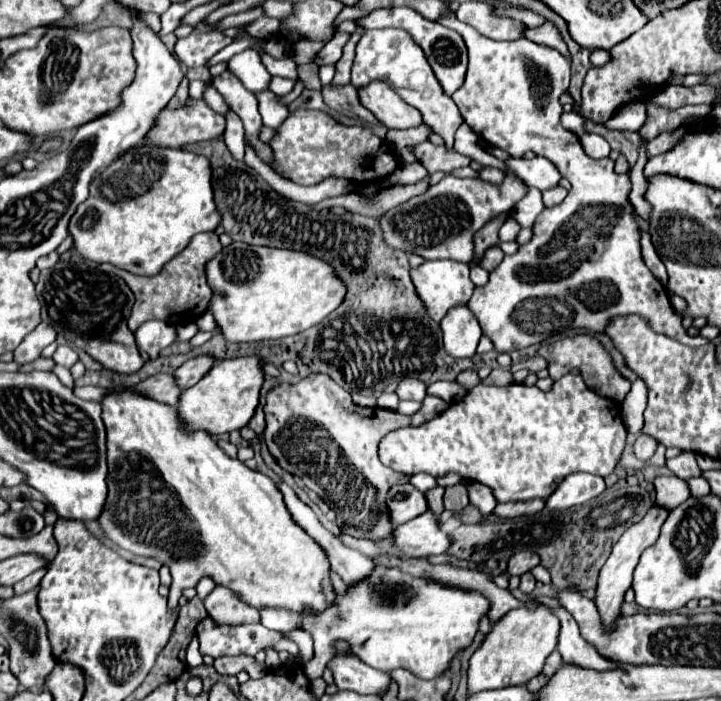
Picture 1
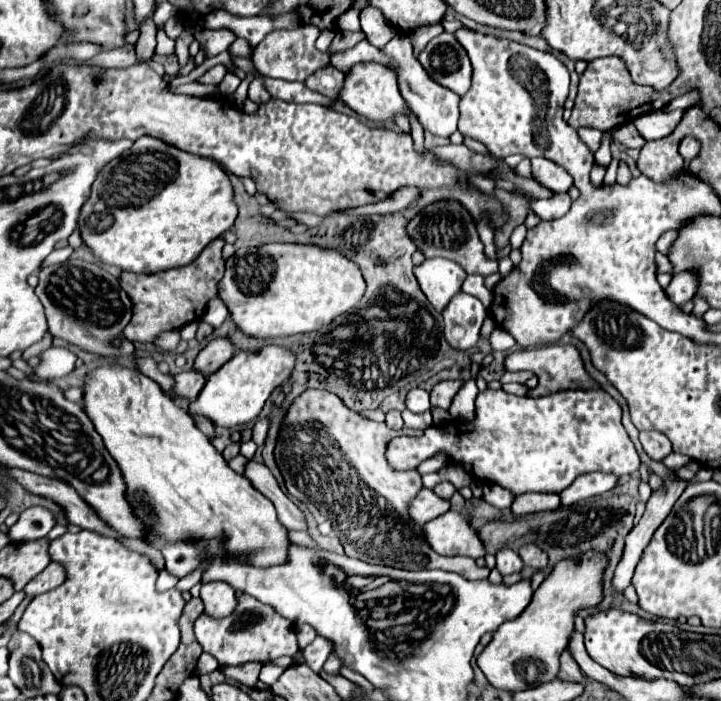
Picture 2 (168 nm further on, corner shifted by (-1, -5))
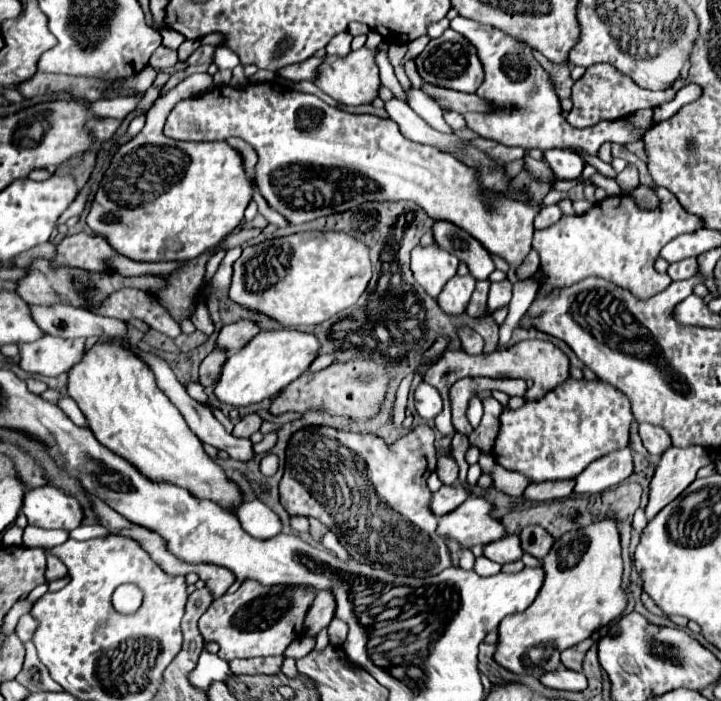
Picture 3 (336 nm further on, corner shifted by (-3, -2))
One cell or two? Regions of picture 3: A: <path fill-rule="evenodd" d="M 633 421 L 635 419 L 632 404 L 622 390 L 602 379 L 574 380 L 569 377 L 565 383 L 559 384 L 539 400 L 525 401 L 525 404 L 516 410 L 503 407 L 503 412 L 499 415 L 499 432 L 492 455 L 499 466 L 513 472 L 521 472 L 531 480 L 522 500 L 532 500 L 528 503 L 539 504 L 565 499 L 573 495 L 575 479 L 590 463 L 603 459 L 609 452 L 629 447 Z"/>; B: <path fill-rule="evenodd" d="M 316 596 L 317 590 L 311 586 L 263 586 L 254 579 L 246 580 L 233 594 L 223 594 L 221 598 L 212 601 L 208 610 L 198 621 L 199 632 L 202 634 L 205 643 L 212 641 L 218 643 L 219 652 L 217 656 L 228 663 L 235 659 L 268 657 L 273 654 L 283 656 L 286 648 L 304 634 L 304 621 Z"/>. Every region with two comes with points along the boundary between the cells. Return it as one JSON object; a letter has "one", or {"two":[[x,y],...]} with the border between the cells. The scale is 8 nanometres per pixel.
{"A":{"two":[[574,479],[552,480],[531,482]]},"B":"one"}

